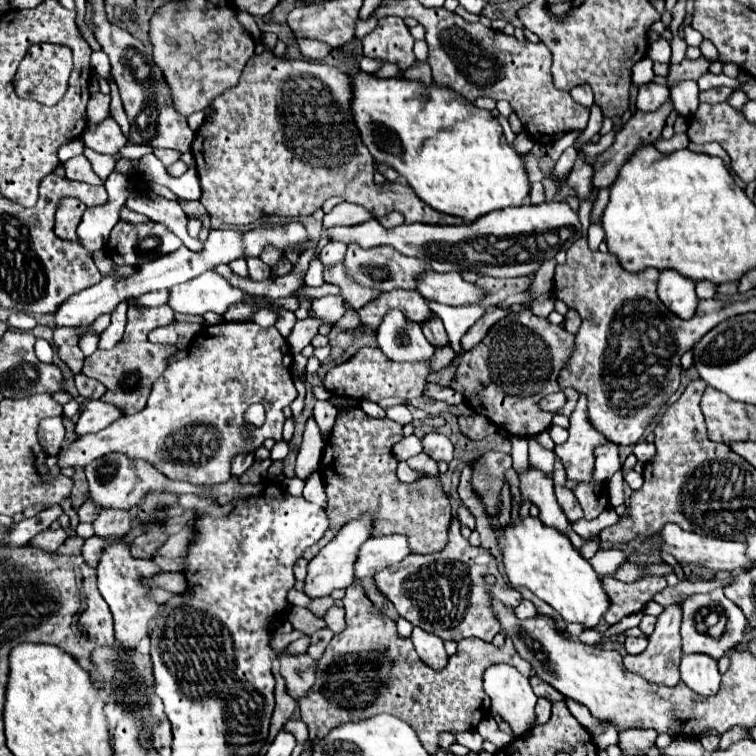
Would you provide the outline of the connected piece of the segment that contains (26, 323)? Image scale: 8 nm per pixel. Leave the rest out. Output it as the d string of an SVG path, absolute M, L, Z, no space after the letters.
M11 313L9 319L7 319L7 325L9 325L11 329L31 331L31 329L37 325L37 321L35 321L35 317L29 315L29 313Z

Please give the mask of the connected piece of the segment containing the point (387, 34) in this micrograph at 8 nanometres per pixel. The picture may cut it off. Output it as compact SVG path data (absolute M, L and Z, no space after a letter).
M381 17L375 31L369 33L361 43L365 57L395 63L399 67L399 75L403 75L415 61L415 41L401 17Z

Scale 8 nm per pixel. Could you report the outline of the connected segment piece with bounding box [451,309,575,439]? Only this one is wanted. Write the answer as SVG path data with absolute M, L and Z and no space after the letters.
M529 309L509 321L505 329L491 329L489 335L461 357L457 379L451 387L463 393L473 411L485 415L499 429L517 437L535 437L547 431L555 413L539 409L539 401L555 391L561 391L557 377L573 351L573 335L563 327L535 317Z

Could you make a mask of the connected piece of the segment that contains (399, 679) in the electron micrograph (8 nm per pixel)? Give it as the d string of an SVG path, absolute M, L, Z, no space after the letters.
M361 587L347 589L343 603L347 629L327 645L319 661L317 683L299 703L313 745L341 723L389 713L409 723L427 753L435 755L439 733L471 731L489 713L489 697L483 691L483 673L489 665L507 663L525 677L531 675L531 665L519 657L509 636L501 649L481 643L481 639L465 639L459 643L457 653L449 657L445 671L433 671L421 663L411 639L397 635L395 623L373 607Z

